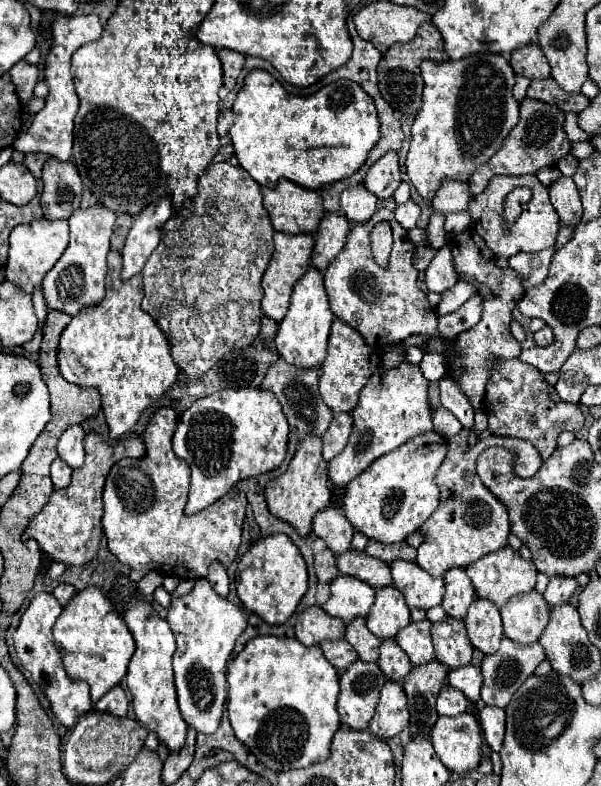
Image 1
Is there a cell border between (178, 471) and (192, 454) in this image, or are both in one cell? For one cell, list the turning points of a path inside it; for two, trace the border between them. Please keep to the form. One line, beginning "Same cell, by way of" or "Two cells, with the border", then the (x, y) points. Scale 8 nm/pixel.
Two cells, with the border (178, 418), (177, 429), (173, 434), (172, 447), (177, 458), (184, 460), (191, 469), (190, 488), (185, 510)

